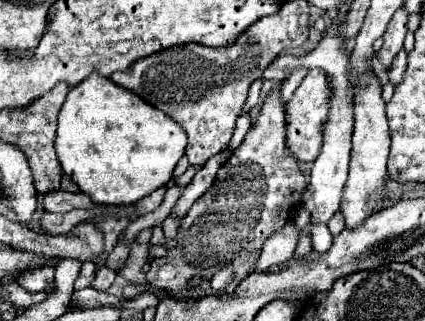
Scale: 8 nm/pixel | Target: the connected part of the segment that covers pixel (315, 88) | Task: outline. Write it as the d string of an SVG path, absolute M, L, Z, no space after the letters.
M310 70L302 84L292 94L292 100L286 104L286 150L300 162L314 162L320 153L324 122L328 114L328 78L320 70Z

